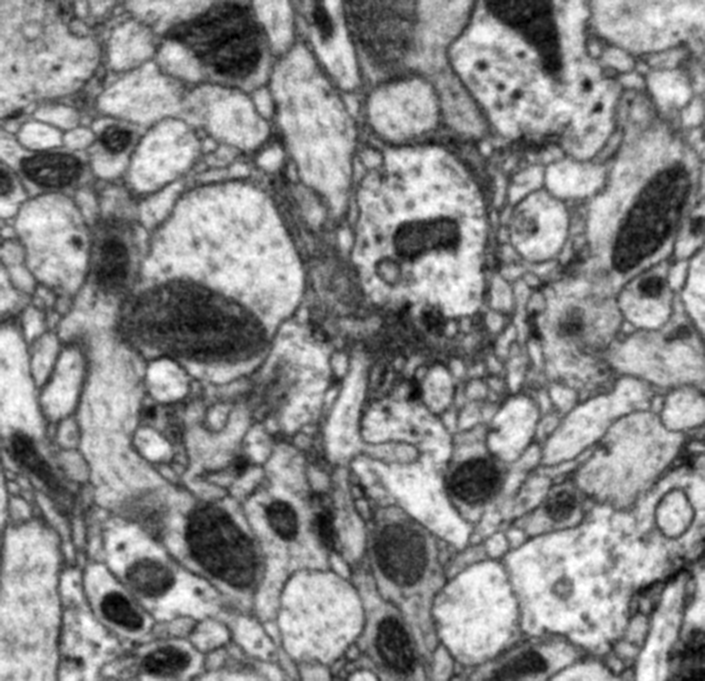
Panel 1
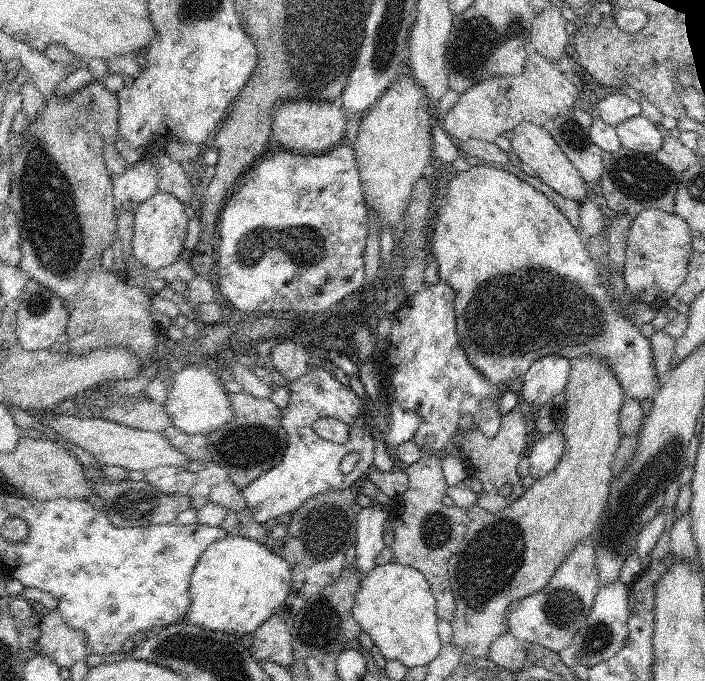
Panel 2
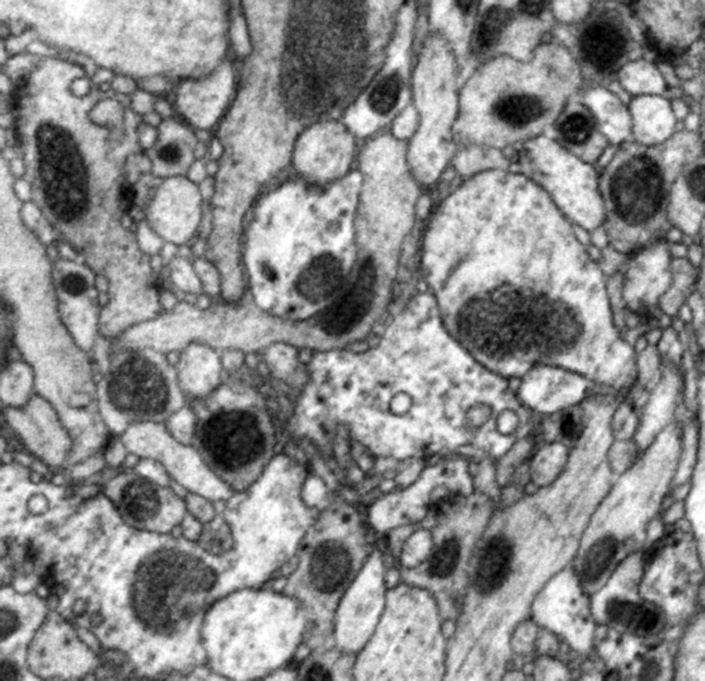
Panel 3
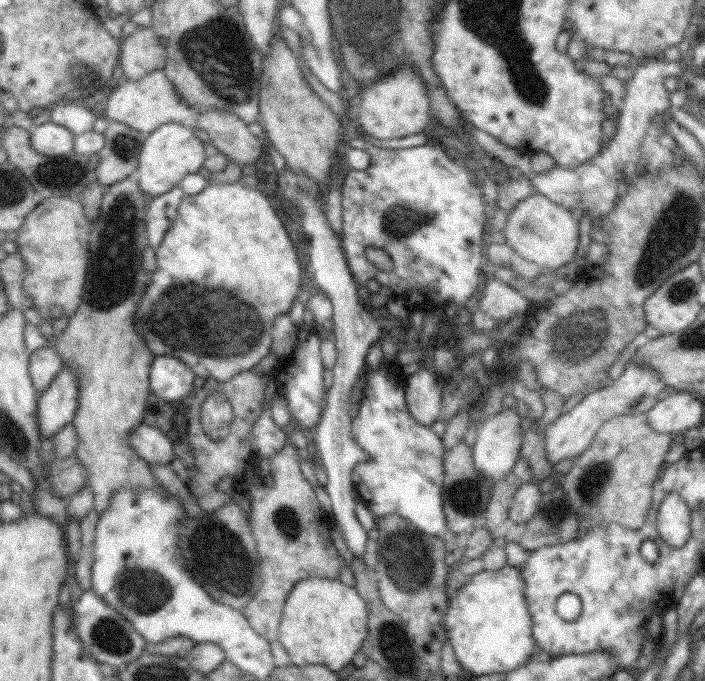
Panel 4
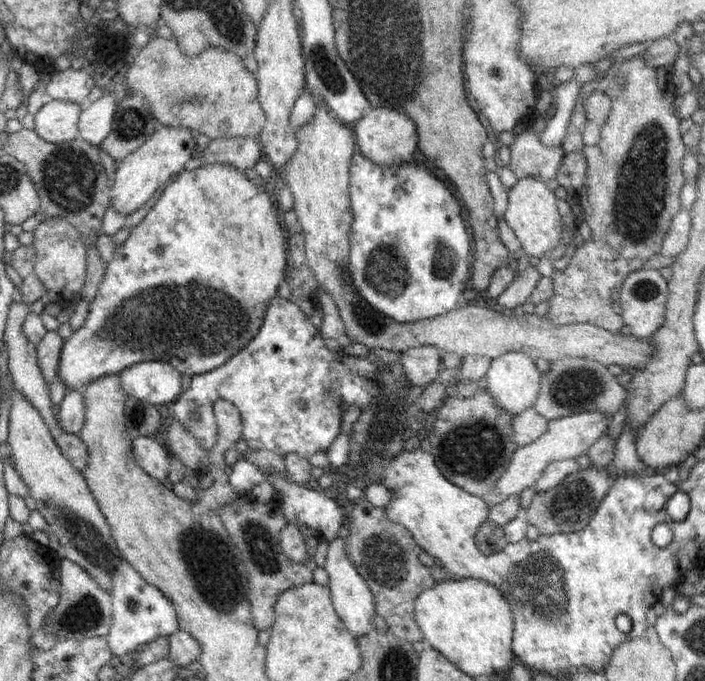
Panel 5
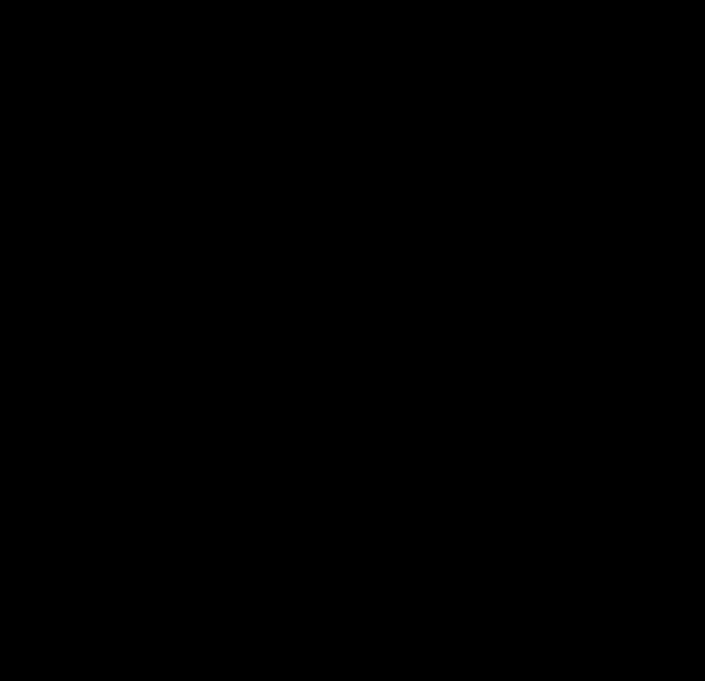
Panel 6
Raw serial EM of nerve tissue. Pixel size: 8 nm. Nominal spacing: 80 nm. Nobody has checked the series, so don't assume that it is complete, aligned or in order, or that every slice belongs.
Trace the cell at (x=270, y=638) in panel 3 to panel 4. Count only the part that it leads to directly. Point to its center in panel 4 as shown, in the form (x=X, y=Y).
(x=489, y=626)

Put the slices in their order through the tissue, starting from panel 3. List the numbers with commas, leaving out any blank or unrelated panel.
3, 5, 2, 1, 4

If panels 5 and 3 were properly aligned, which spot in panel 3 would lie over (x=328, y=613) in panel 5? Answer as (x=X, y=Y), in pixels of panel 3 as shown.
(x=385, y=615)

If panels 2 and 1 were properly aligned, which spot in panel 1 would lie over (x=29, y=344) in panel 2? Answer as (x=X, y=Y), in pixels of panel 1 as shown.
(x=649, y=324)

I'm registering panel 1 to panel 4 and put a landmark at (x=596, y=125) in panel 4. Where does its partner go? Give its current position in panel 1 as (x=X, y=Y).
(x=619, y=121)

